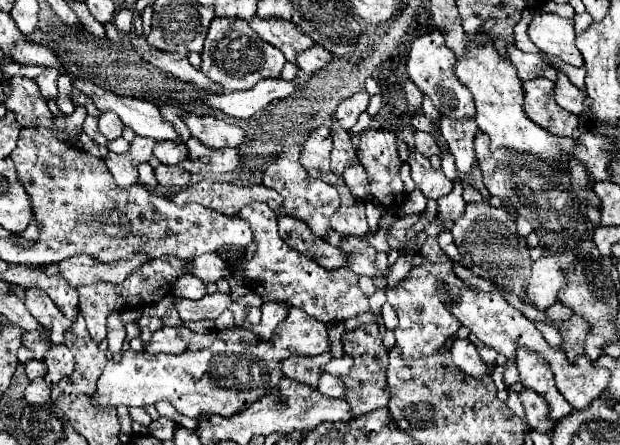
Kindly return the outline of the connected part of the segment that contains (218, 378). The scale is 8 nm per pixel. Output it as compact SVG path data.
M291 308L289 318L279 324L279 336L263 342L259 336L245 328L227 328L207 334L193 334L189 340L189 346L183 354L177 356L145 356L143 352L125 352L117 360L109 360L105 366L105 372L101 374L97 382L97 394L93 396L93 406L97 408L109 408L109 406L149 406L157 404L161 400L169 402L181 416L199 420L201 416L233 416L233 412L239 412L241 408L249 408L257 396L265 394L265 384L275 386L283 372L281 372L281 360L299 352L299 354L319 354L329 350L329 336L327 326L321 324L317 318L309 316L307 312L301 312L301 308Z

